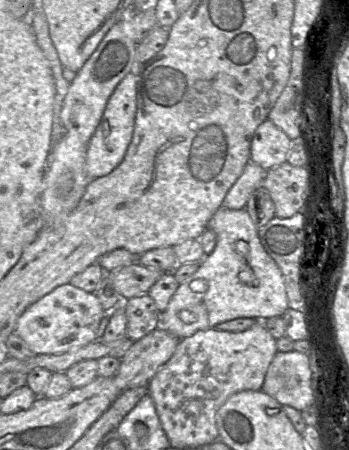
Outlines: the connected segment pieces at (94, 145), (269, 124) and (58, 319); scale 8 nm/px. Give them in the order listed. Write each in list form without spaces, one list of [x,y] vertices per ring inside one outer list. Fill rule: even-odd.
[[[129,72],[109,97],[102,119],[91,137],[86,154],[85,170],[90,179],[111,173],[123,160],[131,142],[136,116],[136,74]]]
[[[266,119],[253,135],[250,161],[270,170],[287,161],[291,146],[292,140],[288,135],[271,120]]]
[[[67,283],[29,306],[19,317],[14,333],[35,355],[60,354],[95,341],[104,316],[105,311],[96,294]]]

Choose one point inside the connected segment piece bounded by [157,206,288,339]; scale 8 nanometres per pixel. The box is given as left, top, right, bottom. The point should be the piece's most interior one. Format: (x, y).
(238, 279)

